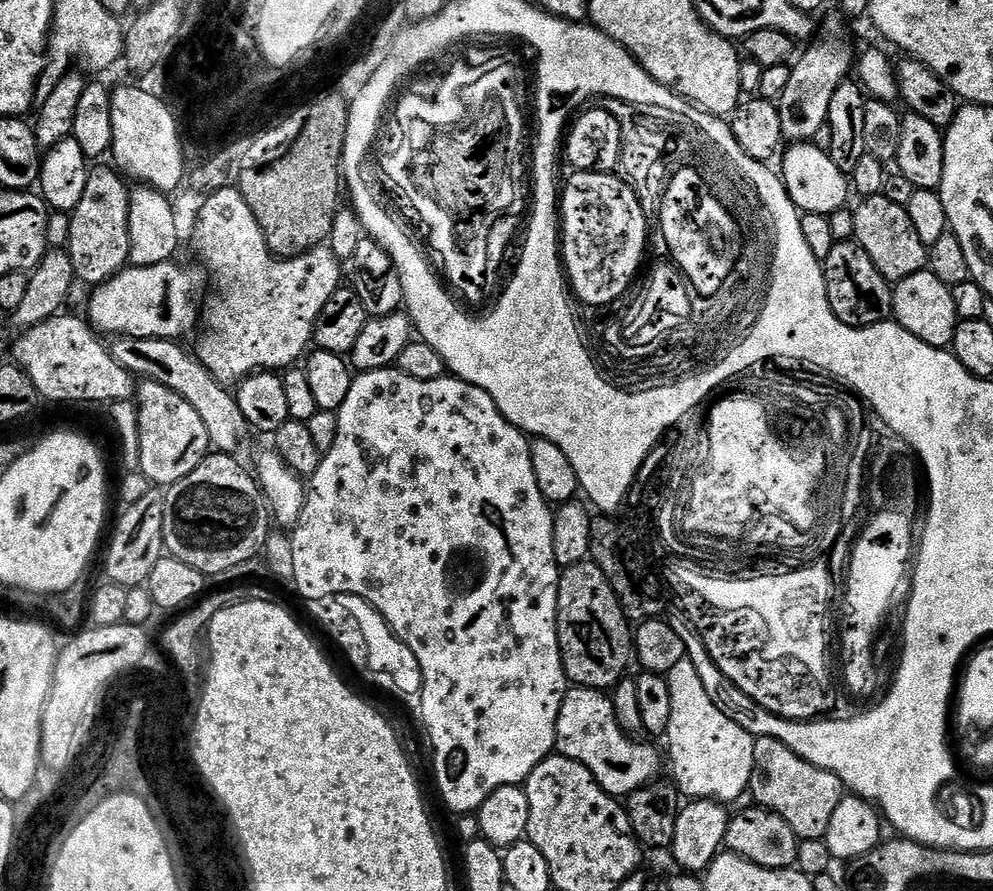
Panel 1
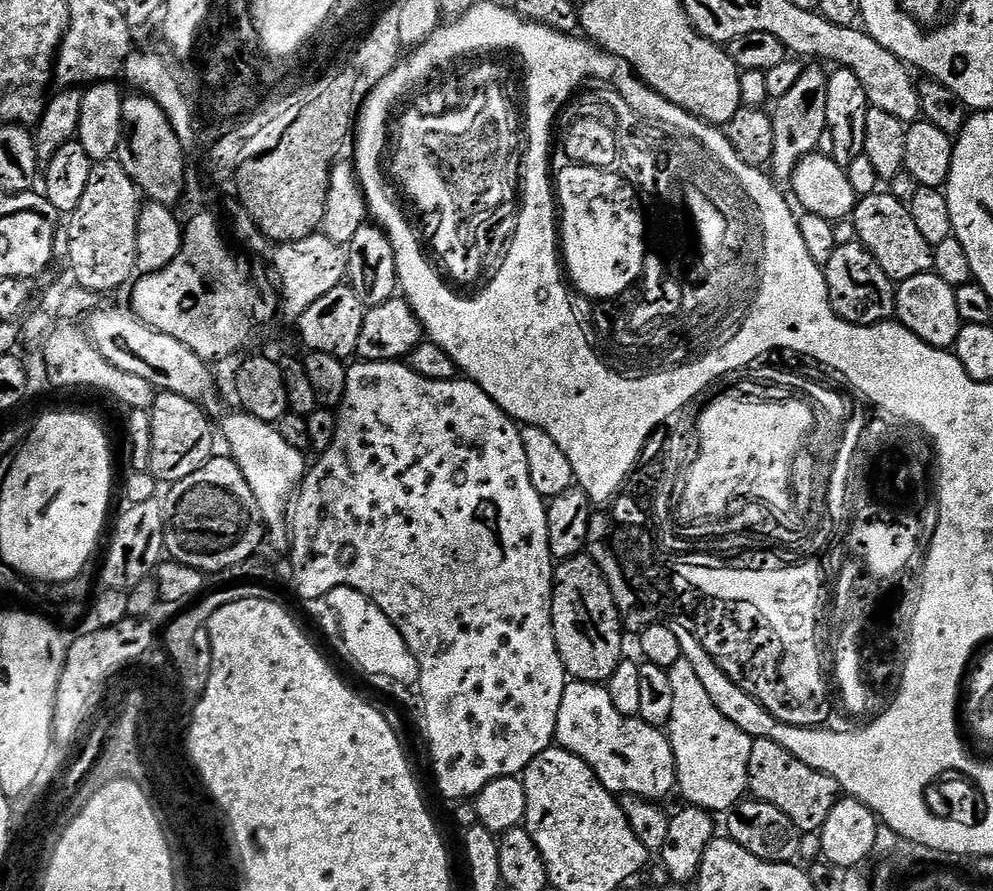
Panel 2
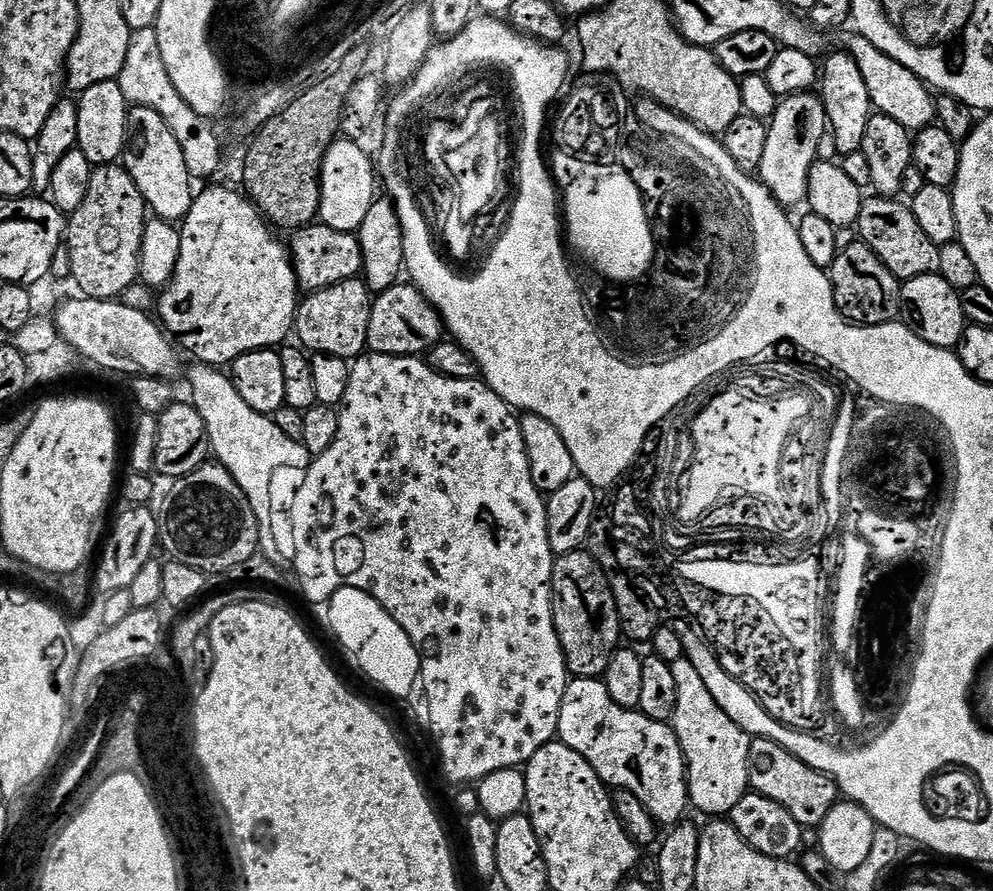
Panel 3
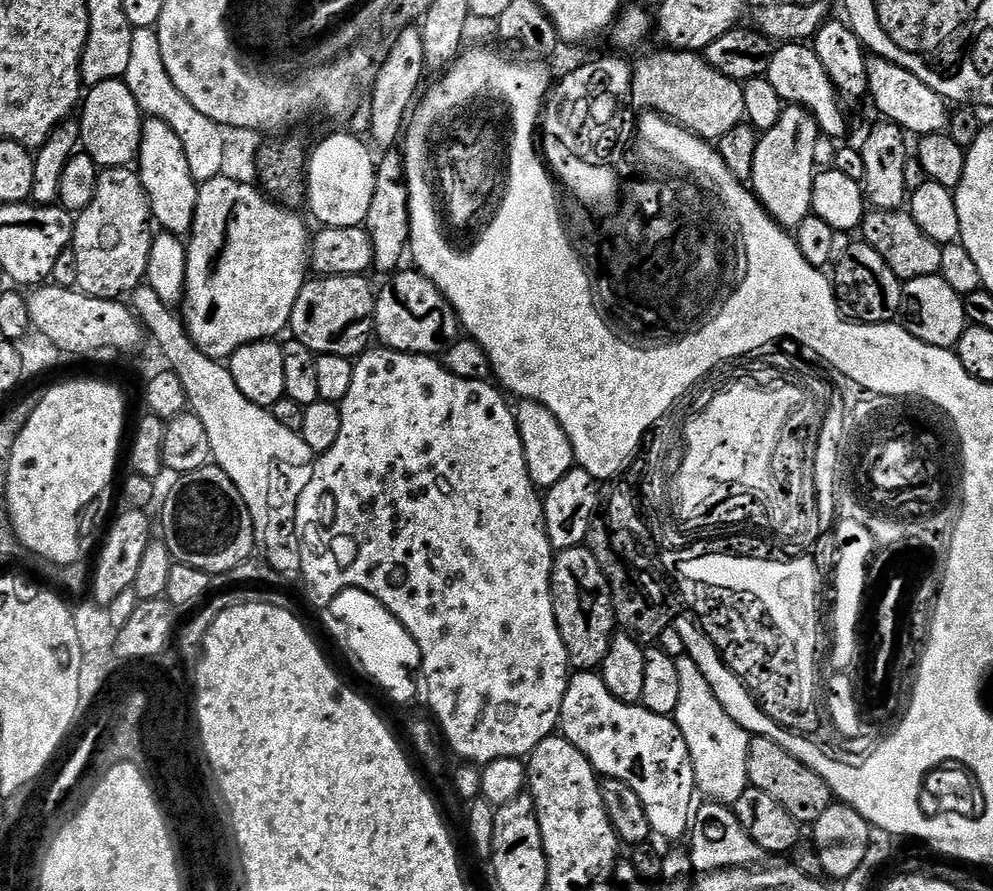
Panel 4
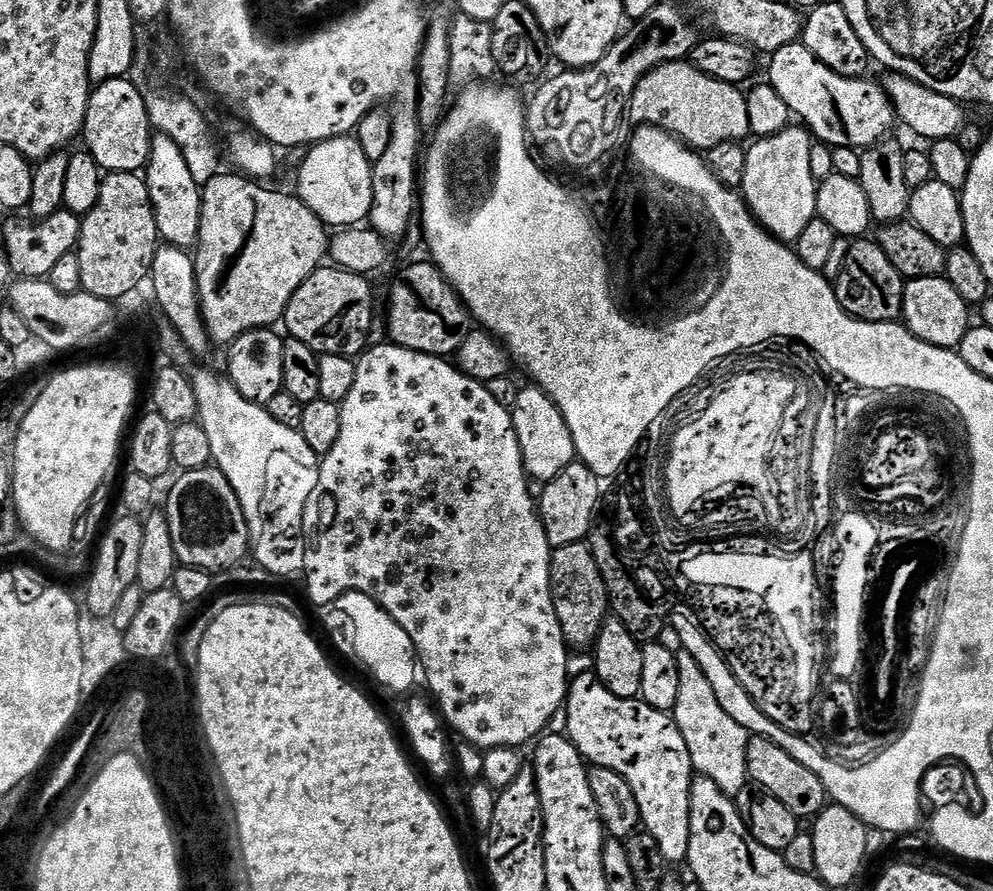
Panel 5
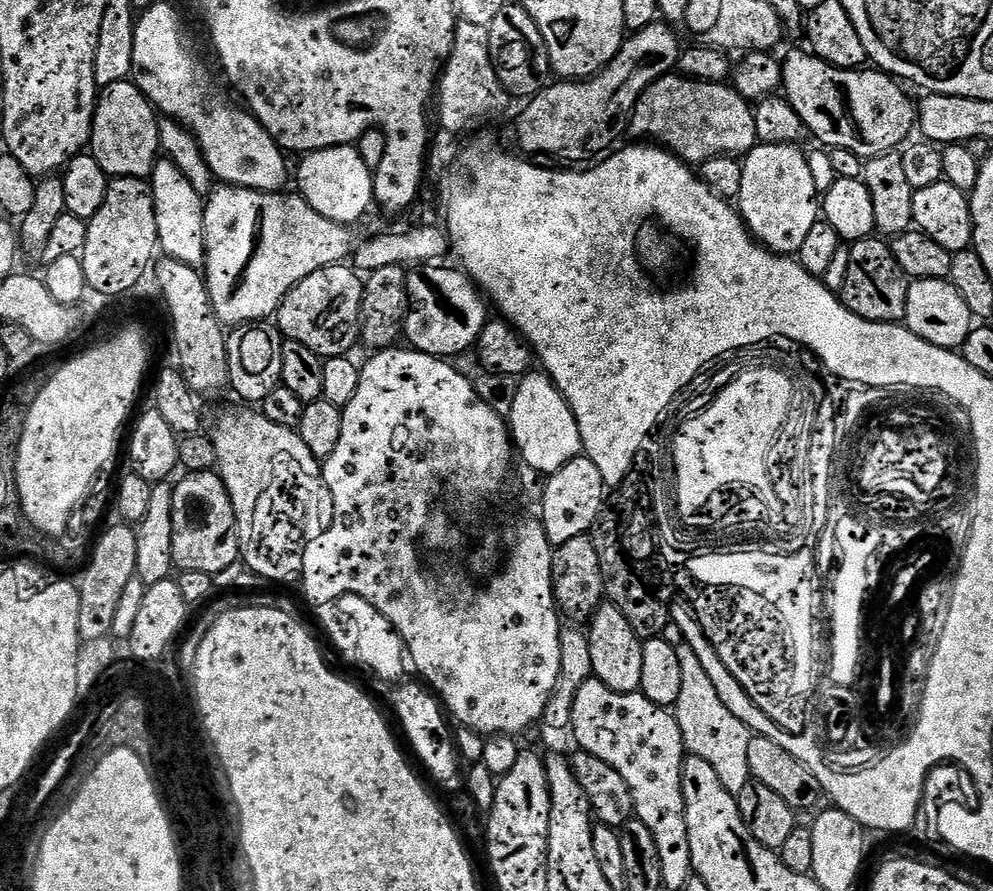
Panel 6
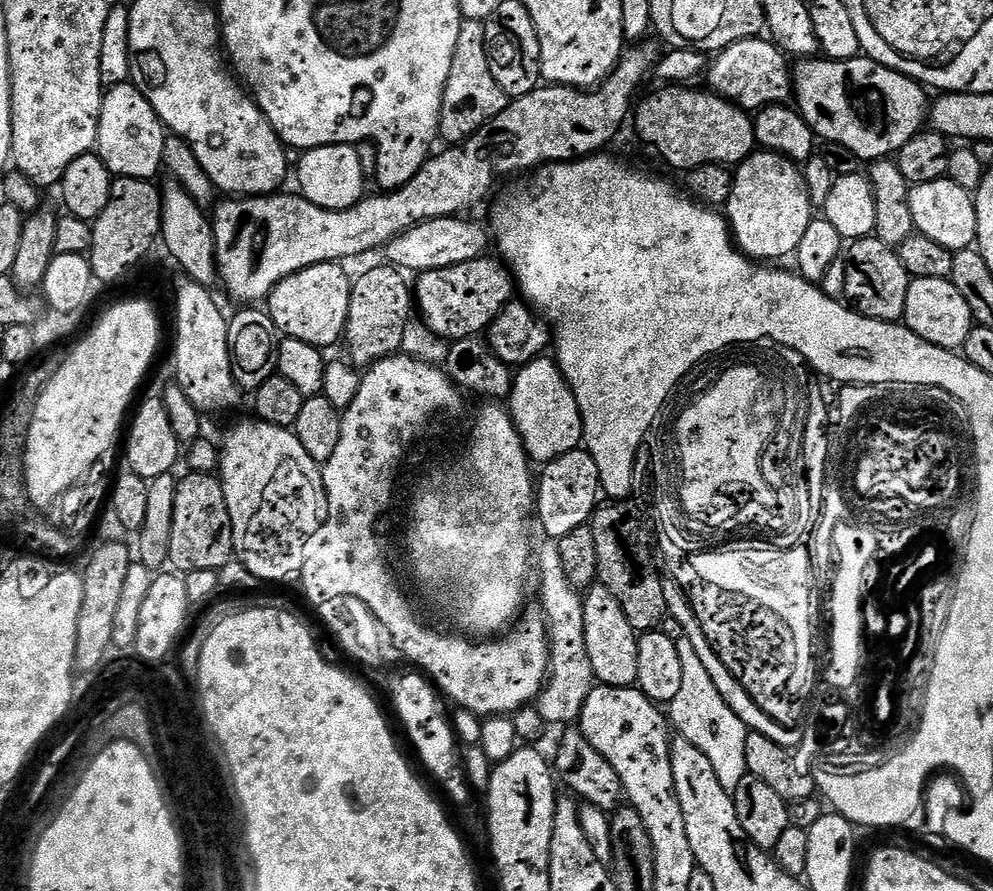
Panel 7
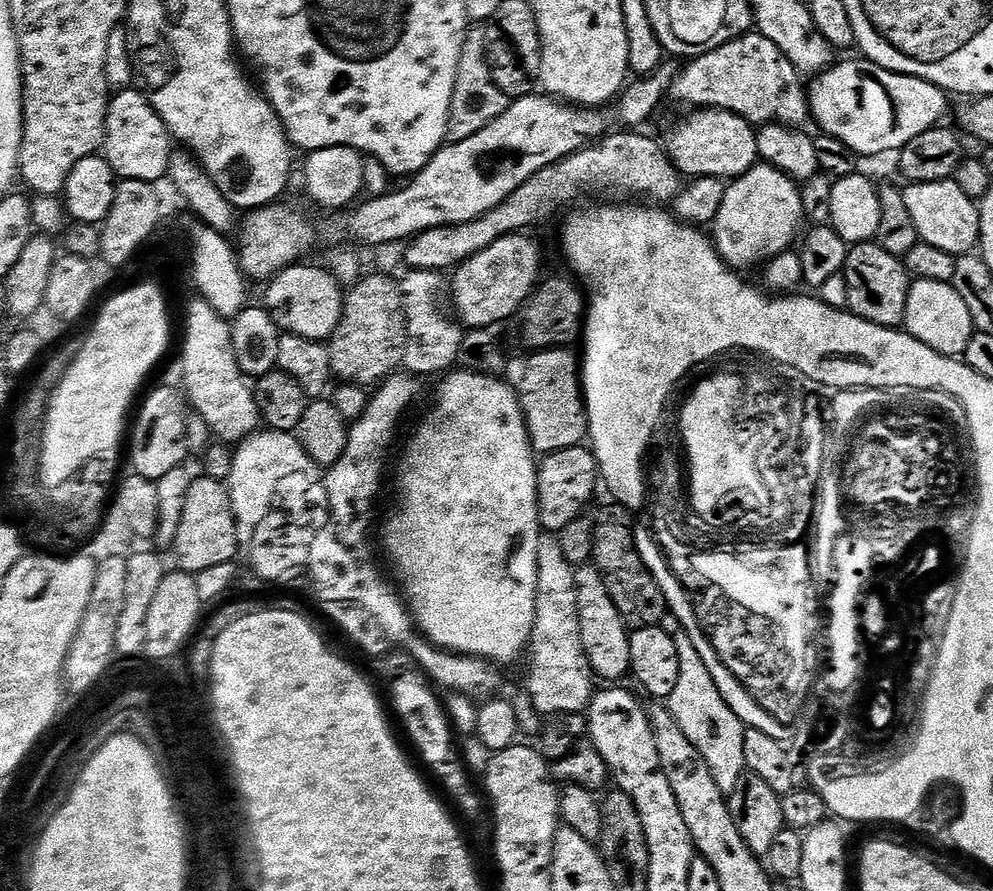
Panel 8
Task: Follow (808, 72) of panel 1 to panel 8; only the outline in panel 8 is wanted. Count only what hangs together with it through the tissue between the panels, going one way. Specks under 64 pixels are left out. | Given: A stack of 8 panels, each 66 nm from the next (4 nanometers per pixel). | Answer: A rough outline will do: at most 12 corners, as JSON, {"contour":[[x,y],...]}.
{"contour":[[757,162],[728,184],[710,239],[729,268],[797,243],[797,181]]}

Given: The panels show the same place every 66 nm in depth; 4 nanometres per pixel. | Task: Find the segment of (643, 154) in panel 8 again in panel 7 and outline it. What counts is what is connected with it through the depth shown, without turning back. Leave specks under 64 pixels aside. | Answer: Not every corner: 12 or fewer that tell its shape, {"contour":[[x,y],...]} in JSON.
{"contour":[[460,216],[422,222],[383,249],[419,274],[481,259],[487,227]]}

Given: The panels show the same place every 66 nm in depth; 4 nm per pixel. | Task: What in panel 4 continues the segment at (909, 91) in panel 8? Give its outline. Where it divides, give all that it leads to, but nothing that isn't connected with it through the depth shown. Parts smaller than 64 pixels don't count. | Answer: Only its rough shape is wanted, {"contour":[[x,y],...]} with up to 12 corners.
{"contour":[[807,43],[780,44],[766,79],[833,137],[847,134],[841,97]]}

